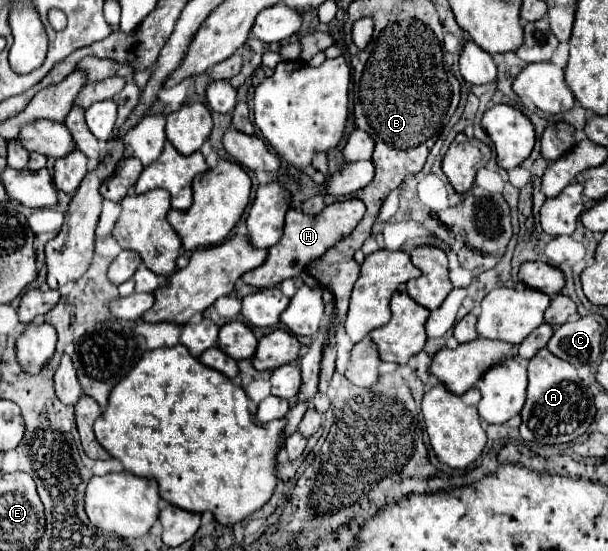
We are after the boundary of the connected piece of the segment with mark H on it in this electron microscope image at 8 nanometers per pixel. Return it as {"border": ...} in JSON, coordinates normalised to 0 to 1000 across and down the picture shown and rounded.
{"border":[[[594,363],[551,367],[551,370],[538,374],[525,392],[505,392],[495,381],[475,381],[472,396],[469,396],[469,417],[465,417],[462,436],[442,450],[442,468],[436,472],[436,479],[429,479],[429,486],[410,490],[400,501],[400,512],[410,519],[419,519],[419,523],[446,523],[446,519],[462,515],[472,505],[492,501],[502,490],[502,483],[508,479],[508,472],[525,468],[554,436],[561,436],[561,428],[571,428],[590,407],[597,388],[600,388],[600,370]]]}

